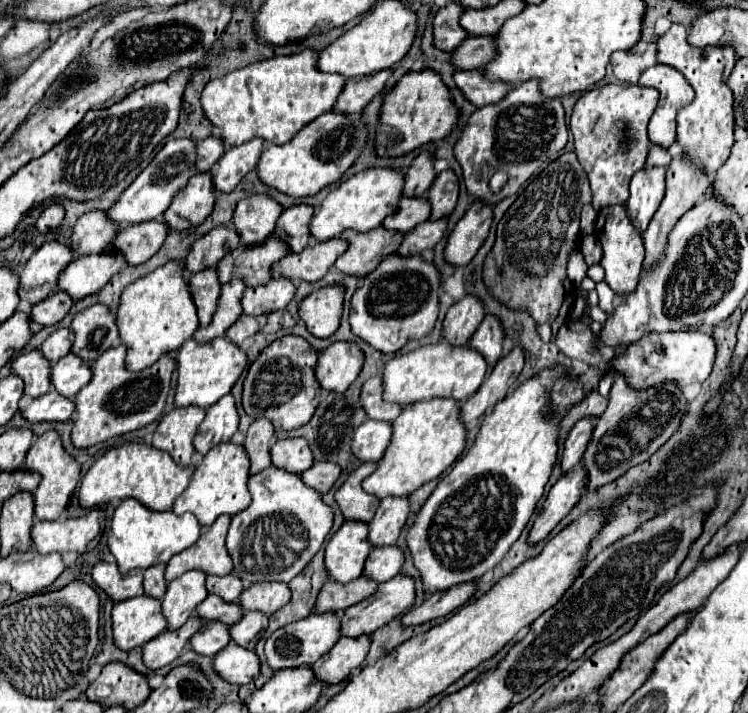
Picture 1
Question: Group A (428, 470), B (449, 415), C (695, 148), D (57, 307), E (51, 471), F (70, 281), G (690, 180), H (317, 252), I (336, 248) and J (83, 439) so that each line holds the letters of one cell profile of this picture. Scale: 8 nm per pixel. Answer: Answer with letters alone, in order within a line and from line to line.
A B
C
D
E
F
G
H I
J

